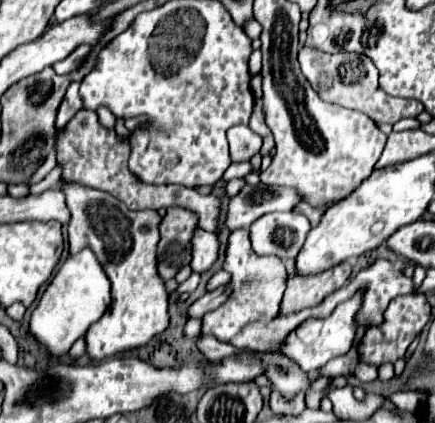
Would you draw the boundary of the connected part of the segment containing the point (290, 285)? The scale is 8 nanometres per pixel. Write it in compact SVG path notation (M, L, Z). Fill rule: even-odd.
M341 262L339 266L325 270L323 274L315 274L311 278L297 278L297 276L289 278L279 314L287 316L323 302L323 298L341 288L349 280L349 276L351 276L351 264Z

